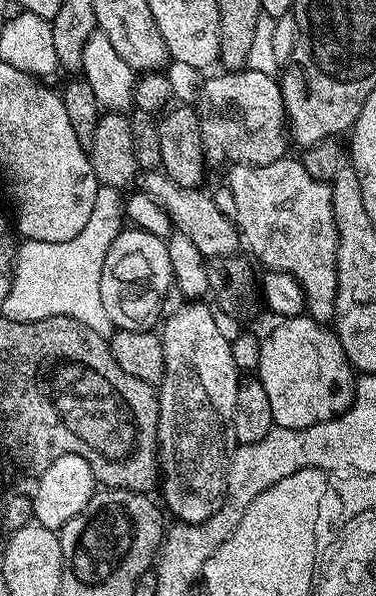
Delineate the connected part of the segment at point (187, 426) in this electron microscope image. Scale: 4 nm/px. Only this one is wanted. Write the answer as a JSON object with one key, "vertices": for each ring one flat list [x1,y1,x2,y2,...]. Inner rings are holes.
{"vertices":[[190,301,180,308,178,312,165,318,161,324,160,334,162,337,162,348,164,349,164,377,156,387,156,462,160,468,160,492,162,491,161,502,166,502,165,510,175,516,180,523,203,523,208,521,220,509,220,505,226,496,226,468,228,460,235,446,234,430,232,429,232,409,236,409,236,393,240,382,240,372,232,359,231,340,225,339,220,333,220,325,215,312,206,308,207,304,202,301]]}

